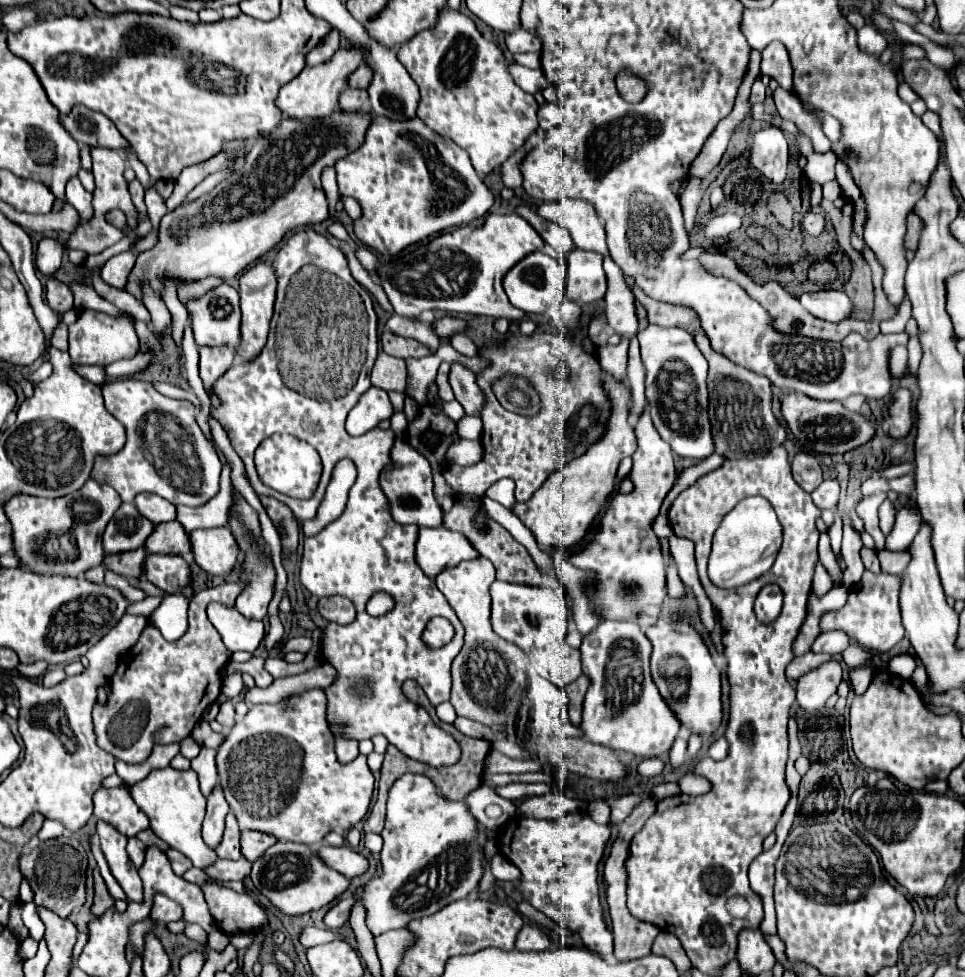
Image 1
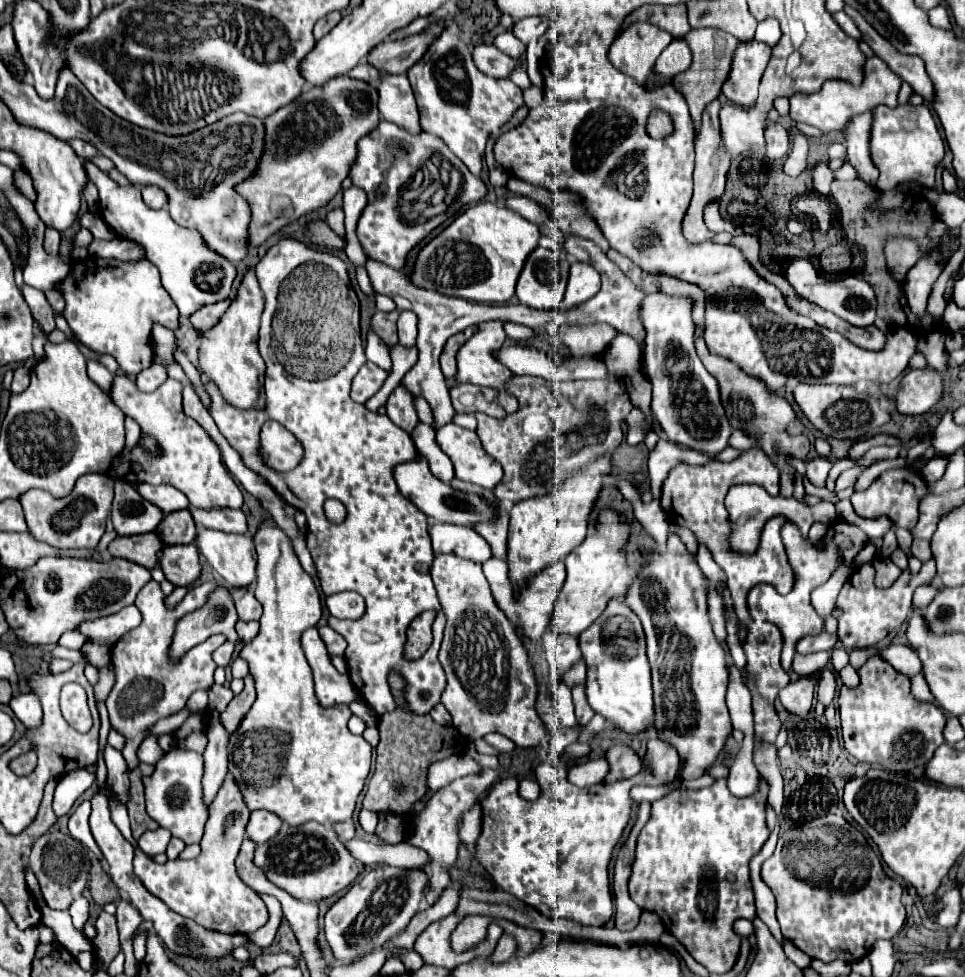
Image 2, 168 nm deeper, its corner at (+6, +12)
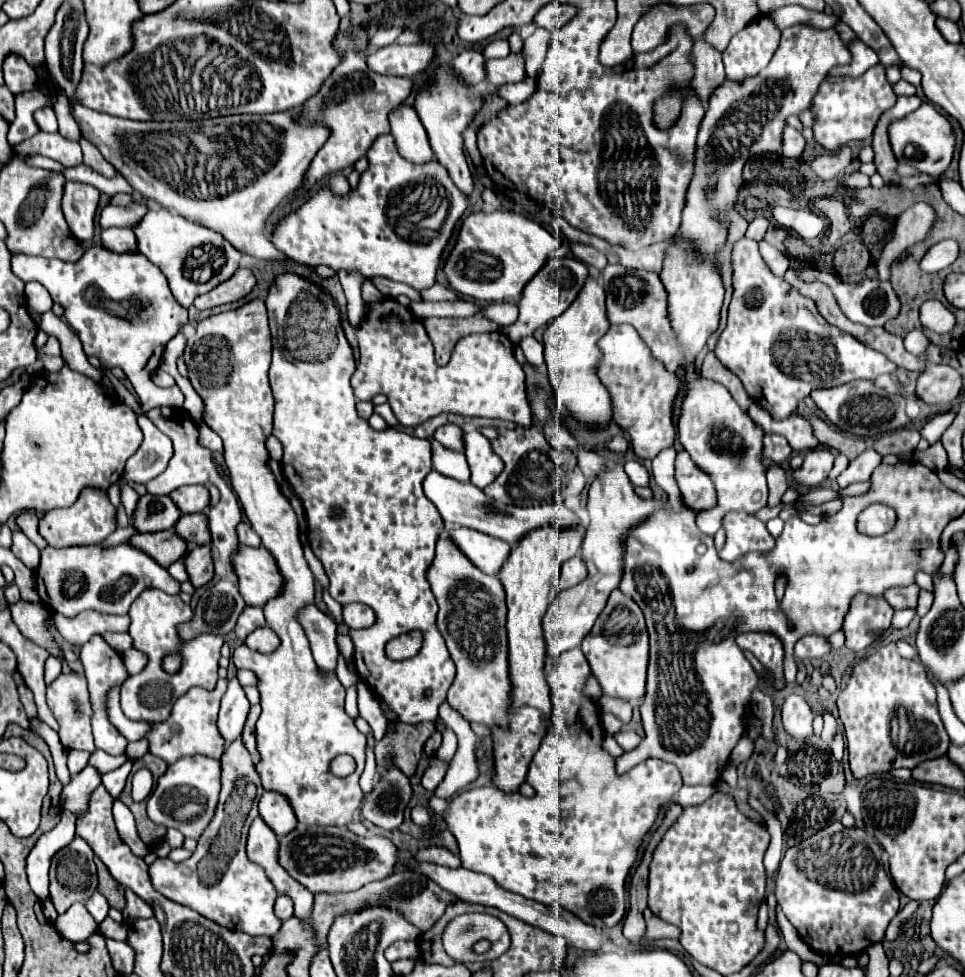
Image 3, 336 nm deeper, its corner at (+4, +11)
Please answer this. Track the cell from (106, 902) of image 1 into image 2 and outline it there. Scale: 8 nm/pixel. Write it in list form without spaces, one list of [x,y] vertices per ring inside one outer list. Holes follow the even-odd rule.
[[[92,860],[92,870],[90,870],[90,894],[92,894],[92,900],[94,900],[98,906],[104,906],[104,904],[108,904],[108,902],[120,900],[118,888],[112,884],[110,876],[102,870],[102,866],[100,866],[98,860]]]

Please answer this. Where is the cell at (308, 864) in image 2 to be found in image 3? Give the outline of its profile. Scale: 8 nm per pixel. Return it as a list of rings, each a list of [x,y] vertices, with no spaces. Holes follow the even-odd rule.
[[[298,823],[294,831],[284,835],[280,839],[280,865],[306,889],[312,893],[340,893],[340,891],[356,891],[372,881],[382,881],[390,873],[394,873],[394,867],[398,865],[398,849],[396,845],[382,835],[372,837],[358,837],[346,827],[308,827]]]

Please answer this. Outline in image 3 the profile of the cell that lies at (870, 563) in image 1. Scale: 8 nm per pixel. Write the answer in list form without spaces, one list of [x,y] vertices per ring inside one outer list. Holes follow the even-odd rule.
[[[910,585],[904,589],[890,589],[890,593],[886,593],[884,597],[894,609],[916,609],[918,593],[920,593],[920,587]]]

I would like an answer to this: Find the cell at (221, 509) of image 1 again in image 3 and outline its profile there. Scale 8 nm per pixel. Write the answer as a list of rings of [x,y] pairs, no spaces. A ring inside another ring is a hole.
[[[240,523],[240,525],[238,525],[238,539],[240,539],[242,545],[250,545],[250,547],[260,547],[260,545],[262,545],[260,537],[258,537],[258,535],[254,533],[254,529],[252,529],[250,525],[246,525],[246,523]]]

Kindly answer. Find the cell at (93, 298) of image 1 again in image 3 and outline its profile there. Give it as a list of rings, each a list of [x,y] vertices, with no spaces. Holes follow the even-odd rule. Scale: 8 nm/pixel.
[[[36,281],[26,283],[26,301],[28,301],[28,307],[38,315],[46,313],[54,304],[50,293]]]

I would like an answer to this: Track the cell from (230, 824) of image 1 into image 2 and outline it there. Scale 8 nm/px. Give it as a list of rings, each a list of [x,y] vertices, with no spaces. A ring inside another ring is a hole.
[[[226,776],[218,796],[210,806],[210,816],[202,836],[202,852],[194,860],[168,860],[166,864],[156,864],[140,848],[134,848],[134,872],[142,884],[160,898],[170,910],[180,916],[196,920],[200,926],[218,930],[224,934],[252,934],[268,922],[268,910],[262,898],[248,888],[236,874],[234,860],[244,840],[244,828],[250,810],[244,806],[236,782]]]

